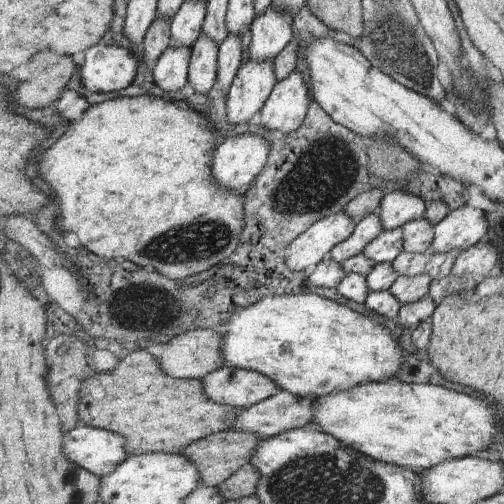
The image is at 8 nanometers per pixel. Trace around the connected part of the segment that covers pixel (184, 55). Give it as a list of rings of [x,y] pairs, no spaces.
[[[170,44],[160,55],[153,68],[154,82],[166,90],[177,93],[188,82],[188,69],[192,50]]]

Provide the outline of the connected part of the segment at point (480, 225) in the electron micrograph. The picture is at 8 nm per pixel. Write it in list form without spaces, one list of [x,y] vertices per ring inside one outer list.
[[[464,204],[450,211],[436,224],[430,247],[436,254],[450,250],[464,251],[477,244],[489,230],[486,212]]]

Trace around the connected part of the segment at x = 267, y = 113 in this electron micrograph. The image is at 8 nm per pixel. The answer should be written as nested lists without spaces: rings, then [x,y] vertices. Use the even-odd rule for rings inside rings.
[[[295,69],[276,83],[260,112],[260,124],[268,130],[278,130],[284,134],[293,133],[302,124],[308,112],[308,95],[310,92],[303,75]]]

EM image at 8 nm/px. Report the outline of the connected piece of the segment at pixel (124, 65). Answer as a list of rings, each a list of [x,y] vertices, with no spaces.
[[[100,42],[85,52],[80,82],[90,92],[120,92],[135,84],[141,65],[137,50]]]

